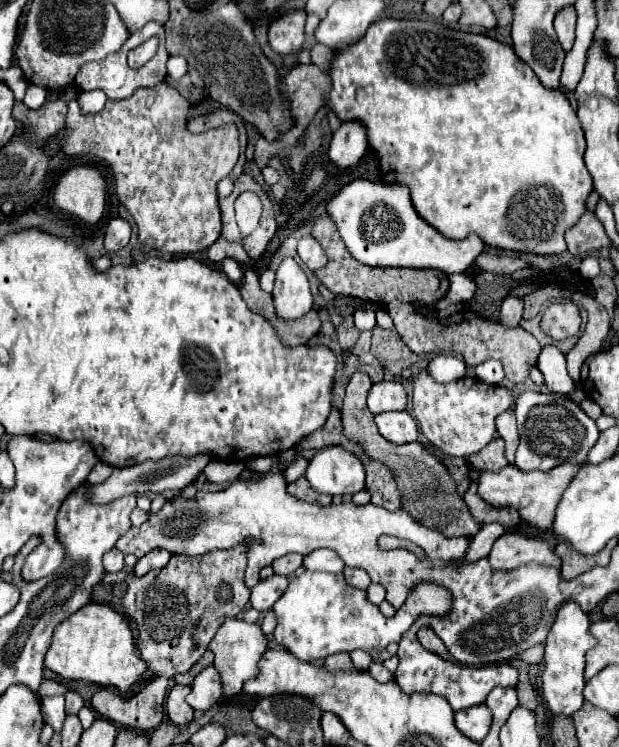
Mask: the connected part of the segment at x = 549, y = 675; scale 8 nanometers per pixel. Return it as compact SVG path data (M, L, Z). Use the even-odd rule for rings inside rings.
M564 603L560 607L556 621L546 639L546 655L544 655L544 673L542 673L542 695L554 715L572 715L584 703L584 657L586 651L594 647L592 635L588 635L588 615L576 607L576 603Z

